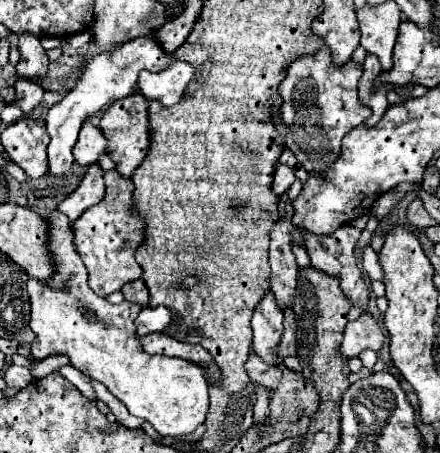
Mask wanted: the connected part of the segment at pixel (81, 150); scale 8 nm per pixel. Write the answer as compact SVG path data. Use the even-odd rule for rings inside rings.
M85 121L79 139L73 147L73 155L75 155L75 163L81 167L87 167L91 163L97 163L97 159L105 153L107 149L107 139L101 133L101 129L97 129L91 121Z

